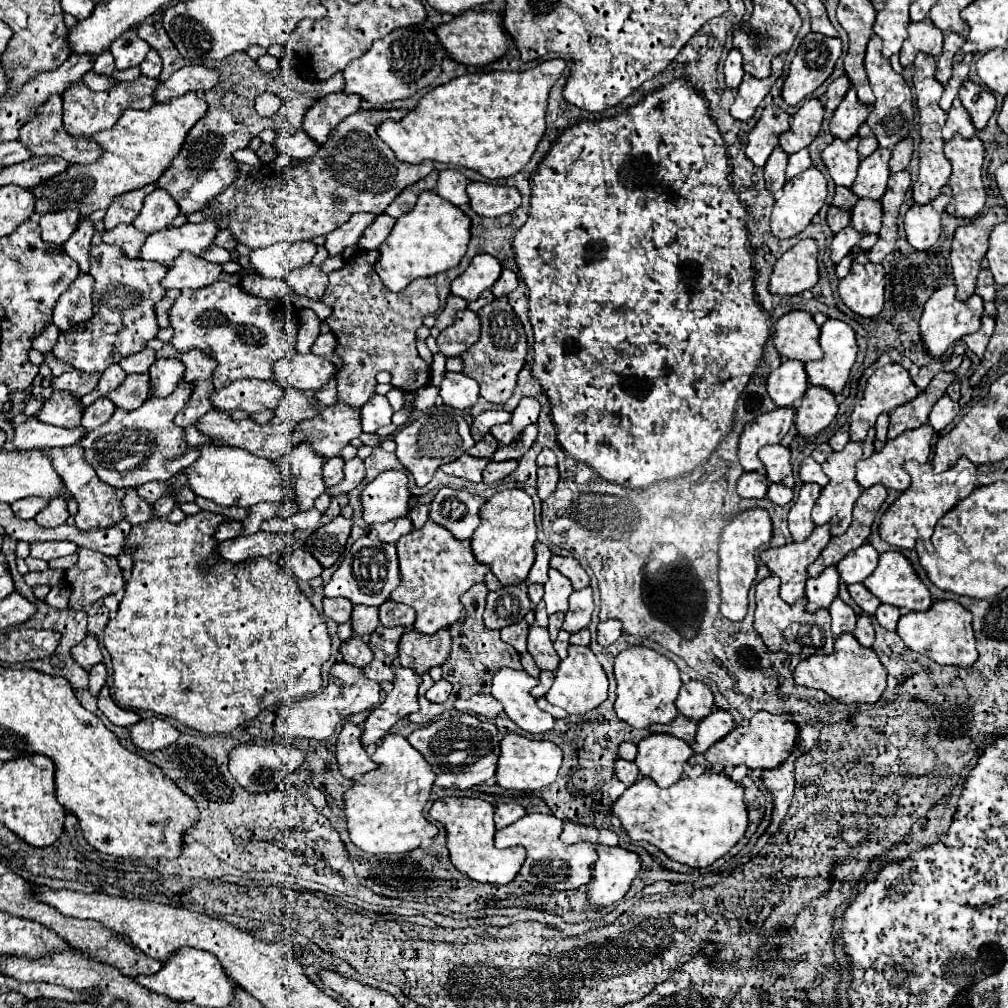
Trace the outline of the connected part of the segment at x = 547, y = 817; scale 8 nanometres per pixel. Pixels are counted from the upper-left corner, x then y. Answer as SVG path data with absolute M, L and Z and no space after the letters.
M526 814L512 826L496 832L494 844L498 848L506 846L524 846L526 848L526 862L520 870L520 878L538 886L548 886L552 890L574 890L590 882L590 864L596 862L598 854L592 842L578 842L578 844L564 844L560 842L562 822L554 814Z

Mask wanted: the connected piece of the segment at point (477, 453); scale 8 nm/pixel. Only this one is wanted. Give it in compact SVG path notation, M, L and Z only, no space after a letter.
M486 434L480 442L476 442L476 444L468 450L468 454L474 456L474 458L490 458L490 456L496 452L496 448L498 448L496 438L492 438L492 434Z

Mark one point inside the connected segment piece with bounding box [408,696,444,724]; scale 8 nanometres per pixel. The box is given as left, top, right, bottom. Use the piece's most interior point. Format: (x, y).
(428, 711)

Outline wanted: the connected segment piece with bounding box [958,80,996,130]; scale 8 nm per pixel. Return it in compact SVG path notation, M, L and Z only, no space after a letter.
M966 80L964 86L960 88L958 96L960 96L964 108L970 112L972 124L976 126L976 130L984 128L996 108L996 100L994 100L992 92L972 80Z

